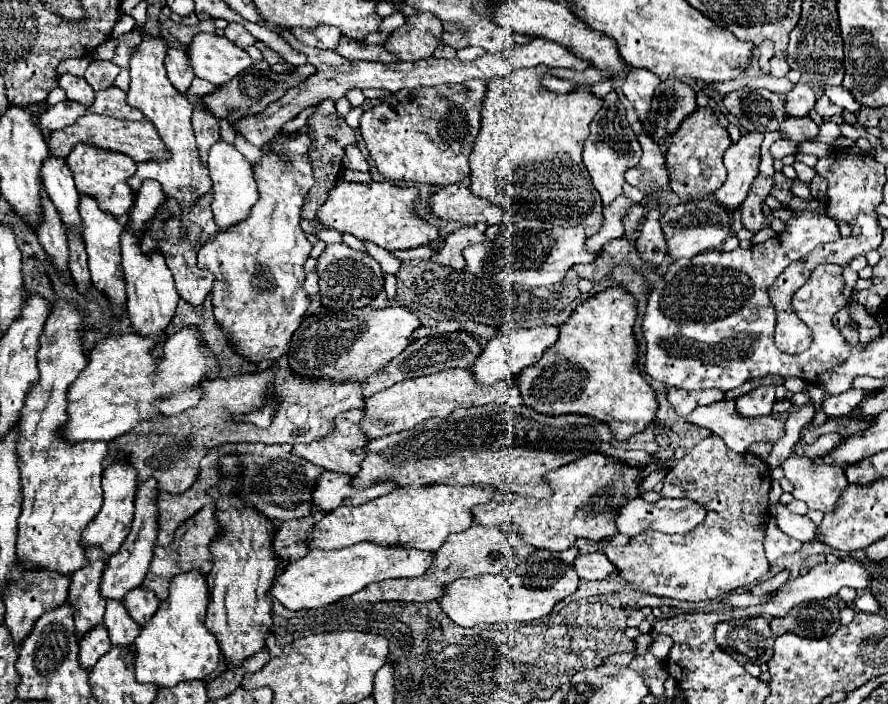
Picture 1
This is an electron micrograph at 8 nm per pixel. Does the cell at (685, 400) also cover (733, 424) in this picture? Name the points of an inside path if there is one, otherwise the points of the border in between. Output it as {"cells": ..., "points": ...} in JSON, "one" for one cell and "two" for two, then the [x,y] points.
{"cells":"two","points":[[684,418],[686,417],[686,415],[692,413],[692,411],[694,411],[696,407],[711,405],[712,403],[717,403],[718,401],[725,399]]}

